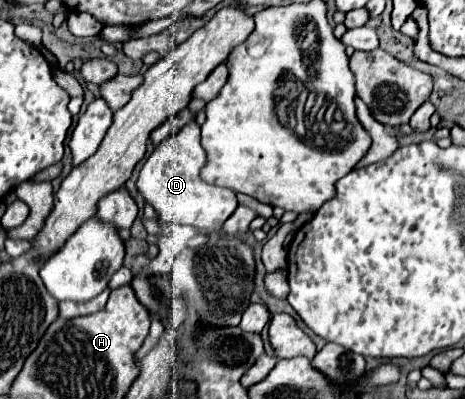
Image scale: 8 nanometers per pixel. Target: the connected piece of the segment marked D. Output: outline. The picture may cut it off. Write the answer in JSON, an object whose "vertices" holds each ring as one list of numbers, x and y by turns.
{"vertices":[[193,118,183,130,161,142,147,158,147,162,141,166,137,190,143,196,143,200,155,208,161,220,171,224,189,224,209,232,219,232,221,224,237,208,237,198,231,188,219,188,199,178,199,170,205,164,205,150,199,144,199,136,201,126]]}

